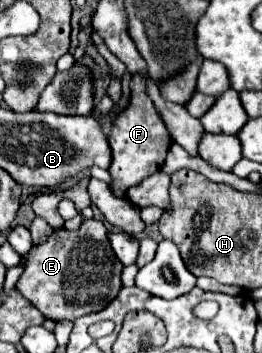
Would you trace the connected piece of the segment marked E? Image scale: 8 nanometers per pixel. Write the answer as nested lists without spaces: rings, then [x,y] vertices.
[[[86,220],[80,230],[56,230],[44,244],[24,256],[24,272],[16,290],[36,306],[48,320],[76,320],[84,314],[104,310],[122,288],[122,262],[118,262],[106,228],[98,220]]]

